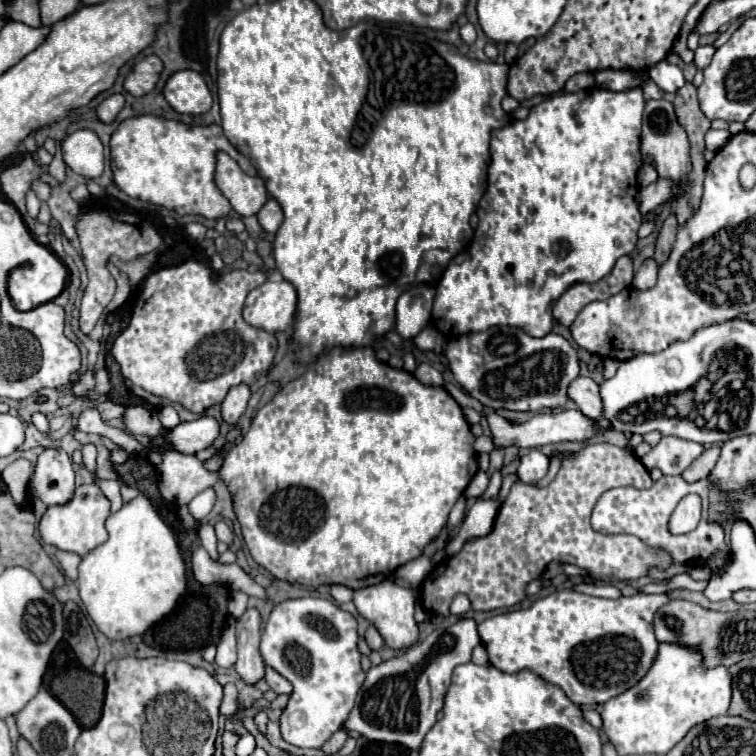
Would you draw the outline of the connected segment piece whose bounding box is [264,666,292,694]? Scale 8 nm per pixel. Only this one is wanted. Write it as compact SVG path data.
M266 666L264 680L268 682L268 686L270 686L276 694L290 694L290 692L292 692L292 684L290 684L284 676L280 676L274 668L270 668L270 666Z

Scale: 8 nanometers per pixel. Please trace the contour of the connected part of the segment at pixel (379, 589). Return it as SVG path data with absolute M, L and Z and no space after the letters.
M384 580L376 586L356 590L354 604L356 604L358 612L378 628L378 632L382 634L388 648L406 650L418 642L420 630L418 630L418 624L414 620L414 596L412 596L410 588L402 588L396 582Z

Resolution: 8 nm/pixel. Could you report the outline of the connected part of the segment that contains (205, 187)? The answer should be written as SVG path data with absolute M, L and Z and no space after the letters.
M150 114L134 116L120 122L110 138L114 184L132 198L164 206L178 214L200 214L210 220L224 218L230 212L230 202L222 196L212 178L214 154L218 150L230 154L244 172L256 174L254 164L226 140L218 124L190 126Z

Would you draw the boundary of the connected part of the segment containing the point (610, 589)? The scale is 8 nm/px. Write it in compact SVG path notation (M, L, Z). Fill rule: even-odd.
M580 582L580 584L574 584L572 590L586 592L590 596L604 596L604 598L620 596L620 590L616 586L612 586L612 584L586 584L586 582Z

